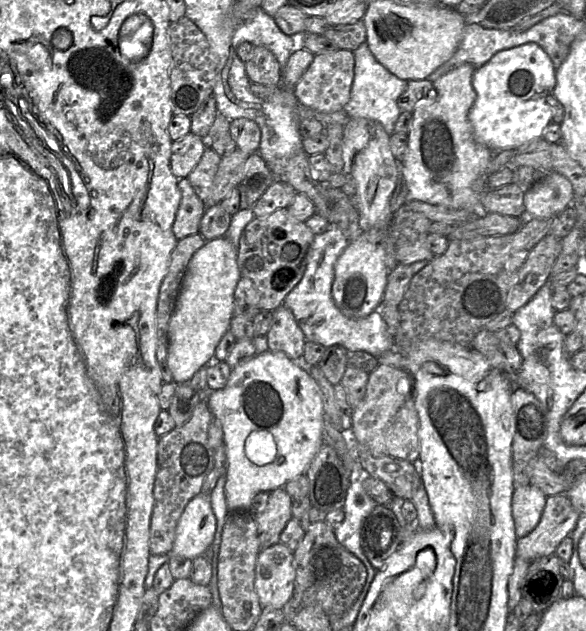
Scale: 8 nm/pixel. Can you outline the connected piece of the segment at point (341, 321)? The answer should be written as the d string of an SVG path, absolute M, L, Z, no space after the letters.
M330 227L326 232L315 235L307 254L304 275L286 296L283 305L293 313L306 341L319 343L325 348L340 345L348 352L366 351L379 357L395 349L395 338L381 312L376 310L364 318L353 319L343 314L332 296L334 267L349 242L348 237L337 227Z

